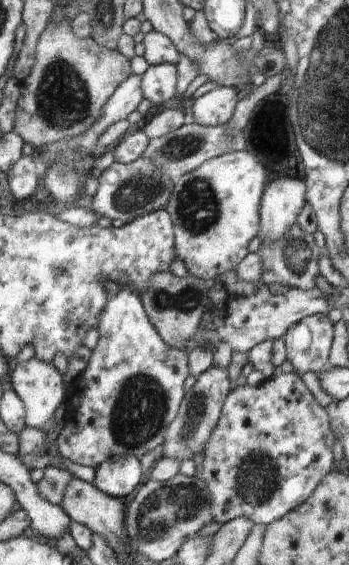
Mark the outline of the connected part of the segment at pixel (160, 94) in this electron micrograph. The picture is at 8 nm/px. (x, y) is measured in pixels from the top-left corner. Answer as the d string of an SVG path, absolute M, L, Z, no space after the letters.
M174 64L150 65L141 76L143 98L153 105L162 105L175 96L177 81L178 74Z

